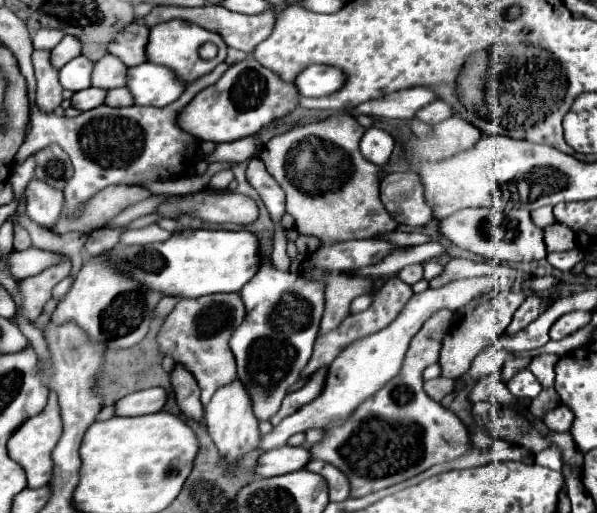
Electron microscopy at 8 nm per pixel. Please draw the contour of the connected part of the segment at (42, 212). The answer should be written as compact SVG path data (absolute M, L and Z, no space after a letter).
M31 179L25 189L25 213L39 225L51 227L57 223L63 213L63 191L41 183L39 179Z

